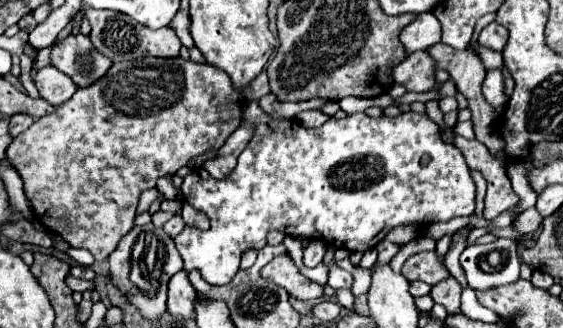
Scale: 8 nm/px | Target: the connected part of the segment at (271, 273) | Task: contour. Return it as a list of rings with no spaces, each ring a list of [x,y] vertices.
[[[276,256],[270,264],[264,266],[262,276],[282,288],[288,290],[290,296],[298,300],[314,300],[324,296],[324,286],[308,280],[300,274],[294,260],[288,256]]]

